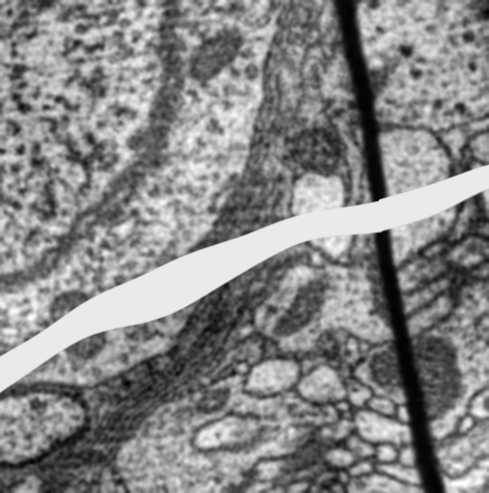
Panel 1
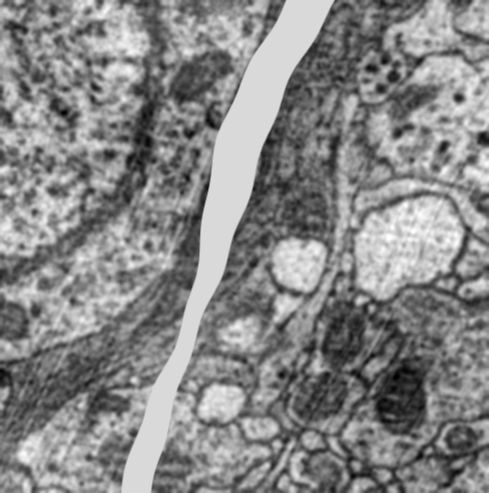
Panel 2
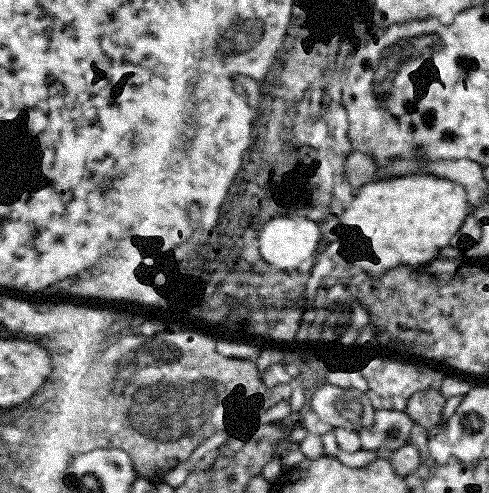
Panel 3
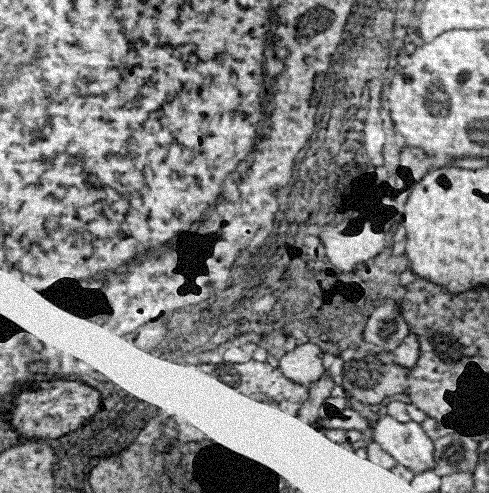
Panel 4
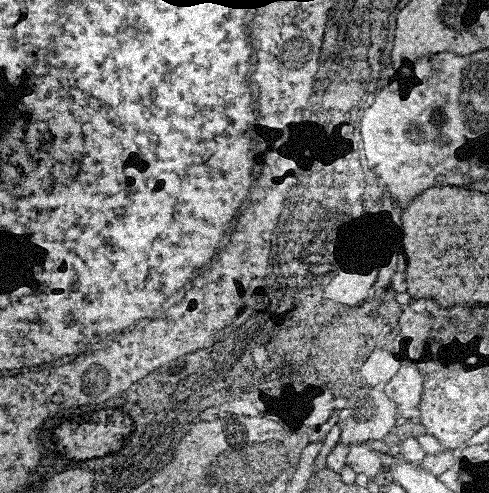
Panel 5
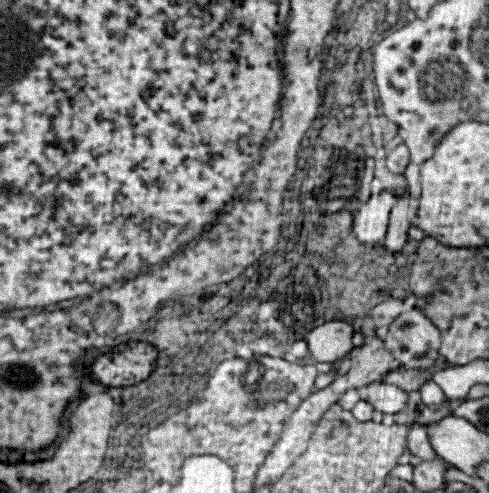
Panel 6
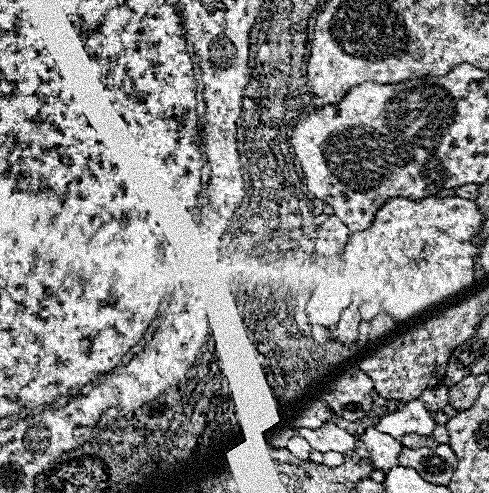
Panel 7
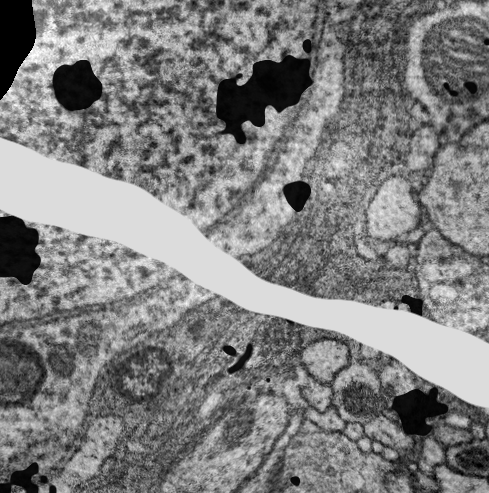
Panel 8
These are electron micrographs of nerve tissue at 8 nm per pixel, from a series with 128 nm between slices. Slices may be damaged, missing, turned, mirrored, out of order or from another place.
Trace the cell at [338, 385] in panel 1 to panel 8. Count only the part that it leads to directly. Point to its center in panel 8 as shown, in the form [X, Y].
[330, 420]

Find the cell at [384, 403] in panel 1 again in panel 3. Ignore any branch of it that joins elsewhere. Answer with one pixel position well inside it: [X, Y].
[340, 378]

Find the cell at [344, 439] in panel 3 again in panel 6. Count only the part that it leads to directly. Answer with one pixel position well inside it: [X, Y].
[428, 477]

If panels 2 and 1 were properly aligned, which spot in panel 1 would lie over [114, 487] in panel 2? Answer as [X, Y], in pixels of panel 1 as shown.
[207, 489]

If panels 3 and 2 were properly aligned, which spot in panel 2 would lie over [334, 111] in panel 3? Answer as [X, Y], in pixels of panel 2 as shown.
[349, 148]

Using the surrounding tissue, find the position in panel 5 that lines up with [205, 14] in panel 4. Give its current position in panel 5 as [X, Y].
[169, 65]

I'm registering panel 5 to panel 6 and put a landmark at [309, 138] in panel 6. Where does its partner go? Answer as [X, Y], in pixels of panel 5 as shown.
[297, 207]

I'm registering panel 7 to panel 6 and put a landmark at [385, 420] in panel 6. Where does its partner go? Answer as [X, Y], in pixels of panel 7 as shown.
[320, 454]

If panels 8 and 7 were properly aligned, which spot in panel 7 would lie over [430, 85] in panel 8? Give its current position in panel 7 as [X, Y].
[340, 188]

